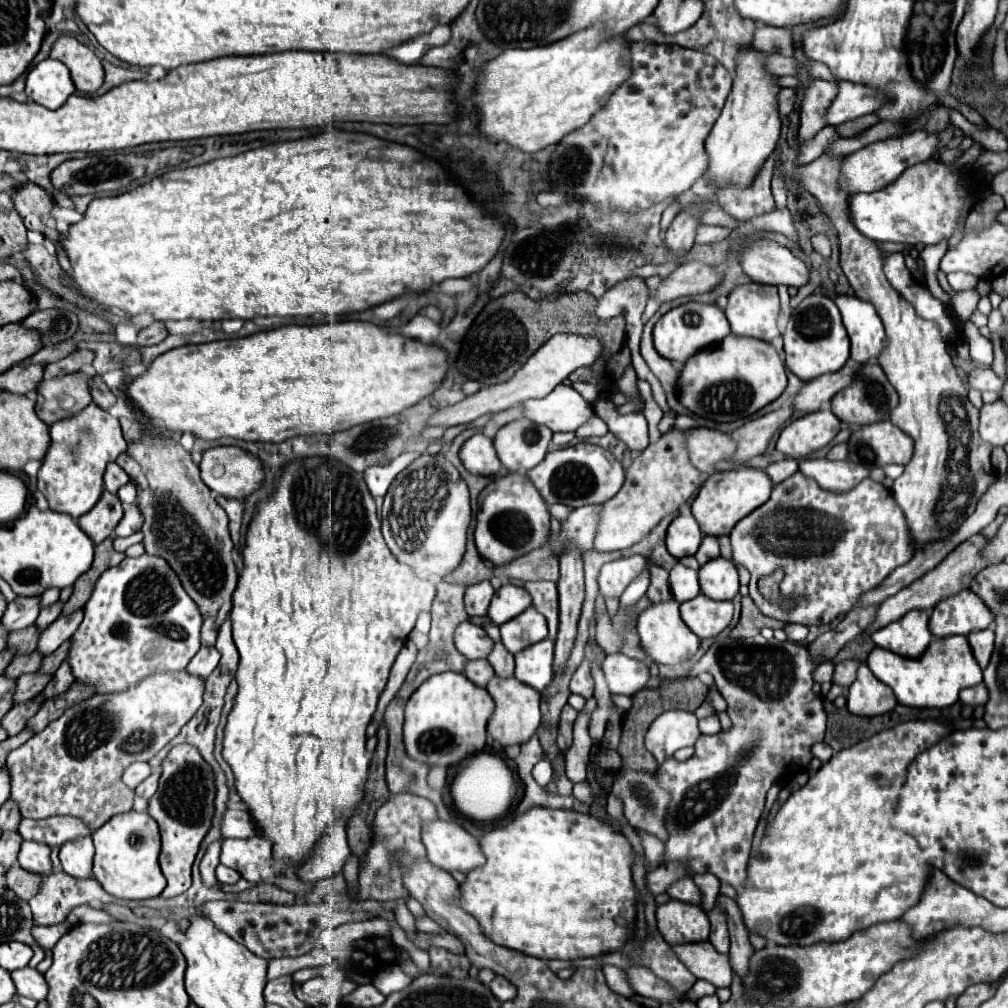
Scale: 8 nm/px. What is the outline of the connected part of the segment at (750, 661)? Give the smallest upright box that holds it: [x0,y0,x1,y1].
[658,635,826,889]

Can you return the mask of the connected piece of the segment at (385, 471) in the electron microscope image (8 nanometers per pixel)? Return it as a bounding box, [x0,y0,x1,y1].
[364,453,418,497]

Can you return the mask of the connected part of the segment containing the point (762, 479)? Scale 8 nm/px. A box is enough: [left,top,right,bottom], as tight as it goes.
[692,467,772,537]

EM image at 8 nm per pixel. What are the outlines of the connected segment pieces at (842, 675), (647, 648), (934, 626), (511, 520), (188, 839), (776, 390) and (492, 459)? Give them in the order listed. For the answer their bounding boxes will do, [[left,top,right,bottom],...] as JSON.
[[834,659,862,687],[636,599,700,665],[930,589,994,639],[474,473,550,565],[148,743,216,897],[678,335,786,423],[460,433,500,475]]

